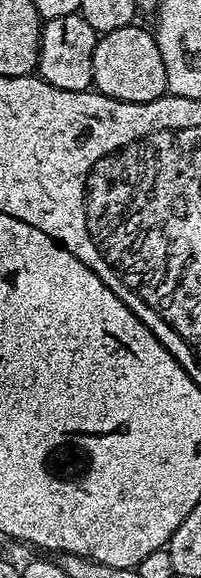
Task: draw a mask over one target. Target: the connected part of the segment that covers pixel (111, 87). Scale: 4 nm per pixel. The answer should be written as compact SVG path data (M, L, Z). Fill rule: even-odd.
M133 23L126 27L118 27L118 31L103 34L94 47L94 75L92 84L95 92L103 97L113 97L115 101L129 101L130 103L146 103L153 101L168 93L168 80L166 79L166 63L162 63L162 51L158 51L158 43L151 32L148 33Z

